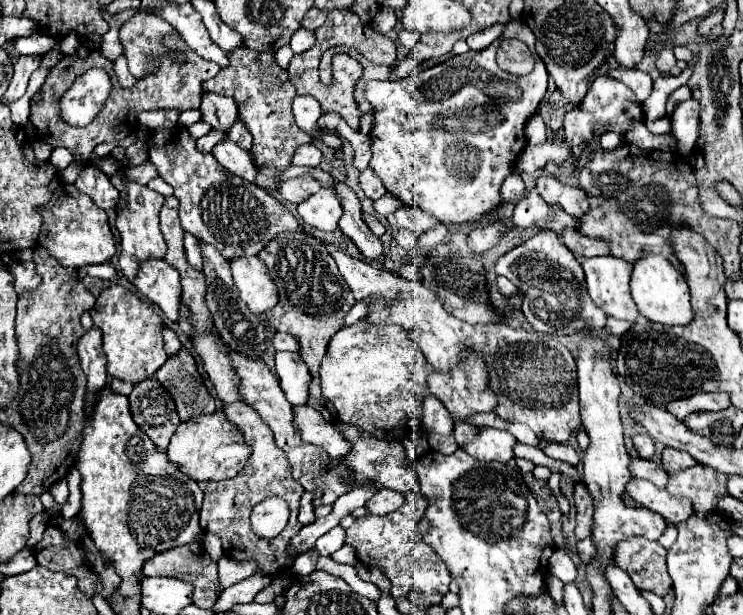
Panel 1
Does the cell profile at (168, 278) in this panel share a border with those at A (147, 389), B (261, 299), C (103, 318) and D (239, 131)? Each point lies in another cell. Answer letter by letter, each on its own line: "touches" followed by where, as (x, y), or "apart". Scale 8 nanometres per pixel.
A: apart
B: apart
C: touches (151, 303)
D: apart

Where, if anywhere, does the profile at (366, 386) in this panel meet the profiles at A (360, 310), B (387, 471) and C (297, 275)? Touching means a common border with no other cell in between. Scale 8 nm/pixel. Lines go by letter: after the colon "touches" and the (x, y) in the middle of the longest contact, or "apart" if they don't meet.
A: touches (353, 324)
B: touches (369, 432)
C: touches (319, 379)

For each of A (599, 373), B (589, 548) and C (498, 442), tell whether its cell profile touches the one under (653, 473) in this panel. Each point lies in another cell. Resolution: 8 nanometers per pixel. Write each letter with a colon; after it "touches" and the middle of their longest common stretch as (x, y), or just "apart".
A: touches (629, 469)
B: apart
C: apart

